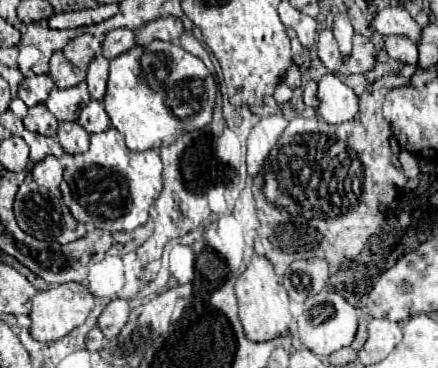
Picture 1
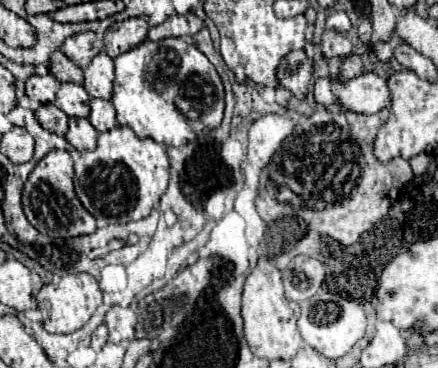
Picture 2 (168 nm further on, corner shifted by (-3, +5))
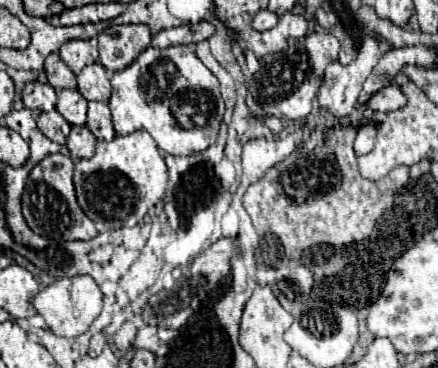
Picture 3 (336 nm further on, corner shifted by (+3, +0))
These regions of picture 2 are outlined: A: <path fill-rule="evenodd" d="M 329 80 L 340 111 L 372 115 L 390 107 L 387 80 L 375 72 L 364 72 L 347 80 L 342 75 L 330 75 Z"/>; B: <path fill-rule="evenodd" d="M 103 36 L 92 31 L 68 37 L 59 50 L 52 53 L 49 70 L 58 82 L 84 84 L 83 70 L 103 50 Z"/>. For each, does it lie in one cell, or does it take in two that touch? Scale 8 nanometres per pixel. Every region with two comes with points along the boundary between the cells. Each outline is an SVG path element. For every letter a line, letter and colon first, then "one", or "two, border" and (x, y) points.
A: one
B: two, border (59, 49), (70, 58), (82, 70)

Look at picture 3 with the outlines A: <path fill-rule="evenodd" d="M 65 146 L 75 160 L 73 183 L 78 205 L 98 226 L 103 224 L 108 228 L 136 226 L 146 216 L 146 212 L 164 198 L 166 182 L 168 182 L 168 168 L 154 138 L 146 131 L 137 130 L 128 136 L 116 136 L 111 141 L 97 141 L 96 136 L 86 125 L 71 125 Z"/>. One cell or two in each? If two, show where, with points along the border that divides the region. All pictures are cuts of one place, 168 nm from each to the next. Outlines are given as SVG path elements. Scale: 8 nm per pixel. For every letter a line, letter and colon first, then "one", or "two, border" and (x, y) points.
A: two, border (97, 141), (94, 153), (89, 158), (75, 160)

